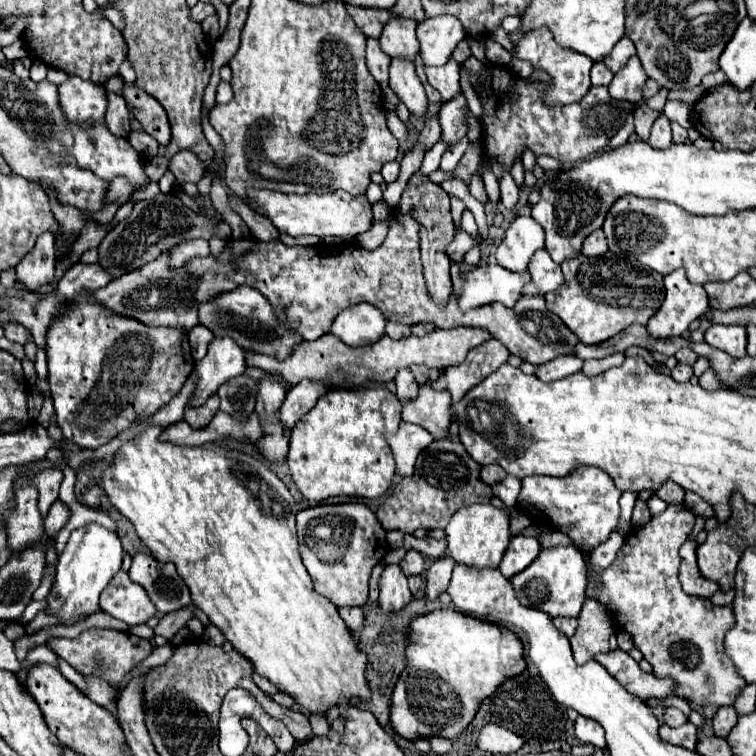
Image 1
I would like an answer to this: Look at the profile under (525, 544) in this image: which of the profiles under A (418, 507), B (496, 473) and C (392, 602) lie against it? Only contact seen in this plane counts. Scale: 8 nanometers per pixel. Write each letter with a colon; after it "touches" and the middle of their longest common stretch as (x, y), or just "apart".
A: apart
B: apart
C: apart

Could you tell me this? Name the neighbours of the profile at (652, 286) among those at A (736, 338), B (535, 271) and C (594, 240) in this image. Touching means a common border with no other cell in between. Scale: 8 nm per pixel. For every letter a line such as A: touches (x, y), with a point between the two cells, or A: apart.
A: apart
B: touches (560, 285)
C: touches (593, 256)

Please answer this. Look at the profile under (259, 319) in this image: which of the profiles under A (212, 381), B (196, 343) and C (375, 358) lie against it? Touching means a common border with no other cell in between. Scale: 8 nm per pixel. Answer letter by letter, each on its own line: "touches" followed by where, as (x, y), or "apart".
A: touches (231, 339)
B: touches (207, 329)
C: touches (273, 356)

